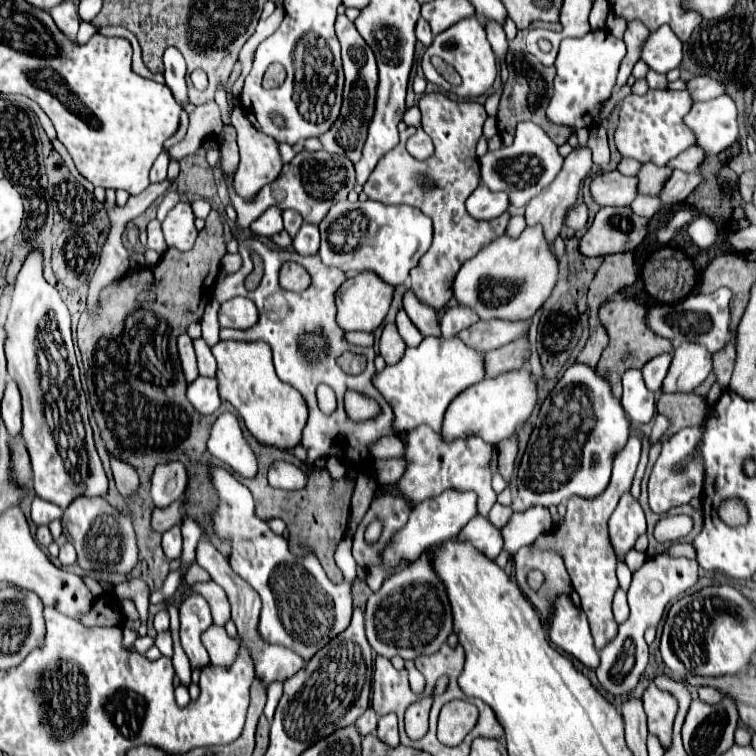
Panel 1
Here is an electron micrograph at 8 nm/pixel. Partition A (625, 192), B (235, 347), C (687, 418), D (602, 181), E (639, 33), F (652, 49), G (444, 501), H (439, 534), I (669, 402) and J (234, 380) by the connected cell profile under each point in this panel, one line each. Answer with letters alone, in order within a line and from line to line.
A D
B J
C I
E
F
G H

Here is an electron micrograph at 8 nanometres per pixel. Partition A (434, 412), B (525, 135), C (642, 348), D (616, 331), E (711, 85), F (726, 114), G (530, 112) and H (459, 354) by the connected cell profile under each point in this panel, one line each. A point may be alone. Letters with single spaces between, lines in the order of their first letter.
A H
B
C D
E
F
G

